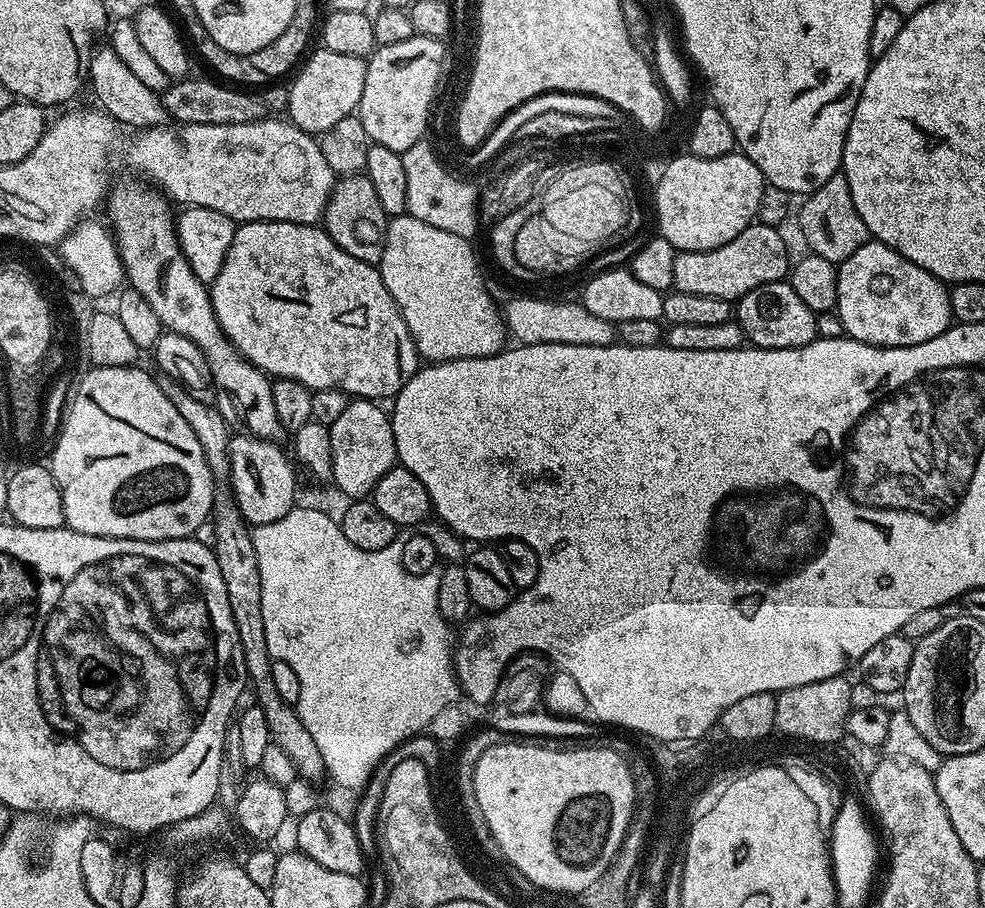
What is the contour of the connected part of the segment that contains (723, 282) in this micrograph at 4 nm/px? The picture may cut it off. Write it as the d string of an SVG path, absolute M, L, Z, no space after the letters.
M753 222L749 228L742 230L738 238L726 242L726 246L718 246L714 250L701 252L677 252L674 262L674 288L677 292L688 294L710 294L710 298L722 298L733 302L741 300L750 290L758 290L758 286L766 286L775 280L784 280L790 272L788 248L780 237L781 229L771 224Z

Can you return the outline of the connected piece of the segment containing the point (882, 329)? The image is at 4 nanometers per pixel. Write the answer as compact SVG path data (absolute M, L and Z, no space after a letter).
M875 238L865 240L858 250L854 250L854 254L838 265L836 281L838 298L834 311L840 315L845 333L863 344L873 344L876 348L918 346L922 342L930 342L930 338L938 338L938 334L953 327L949 285Z

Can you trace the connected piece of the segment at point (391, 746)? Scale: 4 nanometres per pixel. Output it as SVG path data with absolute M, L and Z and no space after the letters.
M297 506L286 514L286 518L278 518L278 522L257 524L251 529L254 554L257 556L258 574L261 575L262 621L265 622L266 643L273 660L286 662L286 666L298 674L298 686L302 686L302 694L294 705L297 715L306 730L313 736L321 754L323 771L332 775L332 782L342 787L363 790L376 769L383 765L389 754L395 752L405 740L413 739L429 727L436 714L447 707L455 705L461 699L462 688L458 683L454 667L454 644L448 633L450 624L439 614L438 588L439 571L433 570L426 574L406 574L400 561L400 544L394 543L382 550L358 550L352 545L346 534L342 534L339 523L332 520L324 512L316 508Z

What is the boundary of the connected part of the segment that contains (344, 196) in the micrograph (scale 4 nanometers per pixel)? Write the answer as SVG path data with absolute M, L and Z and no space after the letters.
M345 175L333 187L322 224L328 236L334 238L334 242L338 242L338 246L342 246L346 254L354 254L354 258L376 266L382 258L384 235L388 229L389 219L390 217L382 210L378 194L374 194L374 186L368 181L367 175Z

